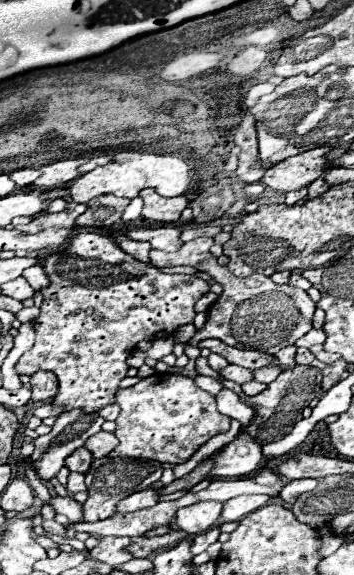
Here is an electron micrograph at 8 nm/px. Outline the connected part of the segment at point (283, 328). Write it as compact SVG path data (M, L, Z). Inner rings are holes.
M201 237L185 243L179 251L173 253L157 251L157 249L151 249L149 253L151 263L159 269L191 265L197 271L205 271L207 275L211 275L211 279L221 283L225 289L225 293L209 307L203 329L195 331L195 335L189 339L189 345L199 345L205 339L221 339L225 345L233 345L239 349L257 349L271 355L275 355L281 347L295 345L295 341L311 329L315 303L309 299L309 295L291 285L277 285L267 275L259 275L259 273L245 279L235 277L233 273L229 273L225 265L217 263L217 259L209 251L211 245L213 239Z

